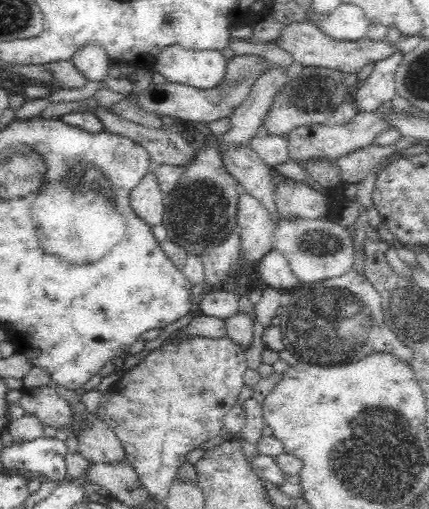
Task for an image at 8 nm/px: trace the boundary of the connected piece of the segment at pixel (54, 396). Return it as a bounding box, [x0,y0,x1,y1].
[17,387,72,426]

